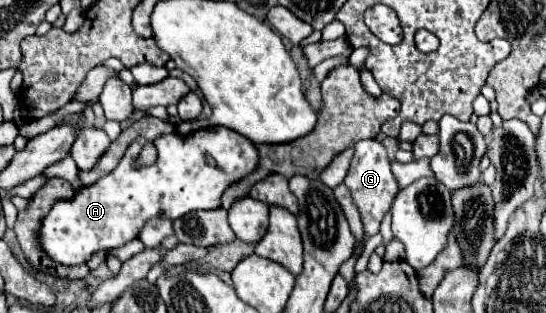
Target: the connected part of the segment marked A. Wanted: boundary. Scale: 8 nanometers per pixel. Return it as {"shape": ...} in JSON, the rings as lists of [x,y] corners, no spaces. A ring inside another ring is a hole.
{"shape":[[[221,126],[197,130],[191,138],[177,132],[159,136],[153,140],[157,148],[155,164],[135,168],[135,158],[145,142],[145,138],[133,140],[119,166],[105,180],[81,188],[71,200],[59,200],[51,208],[41,226],[41,246],[55,262],[75,266],[87,262],[97,250],[115,250],[137,238],[145,222],[155,216],[165,214],[167,220],[177,220],[187,212],[215,210],[221,206],[223,192],[247,178],[259,164],[255,144]],[[207,156],[215,158],[217,168],[207,164]]]}

